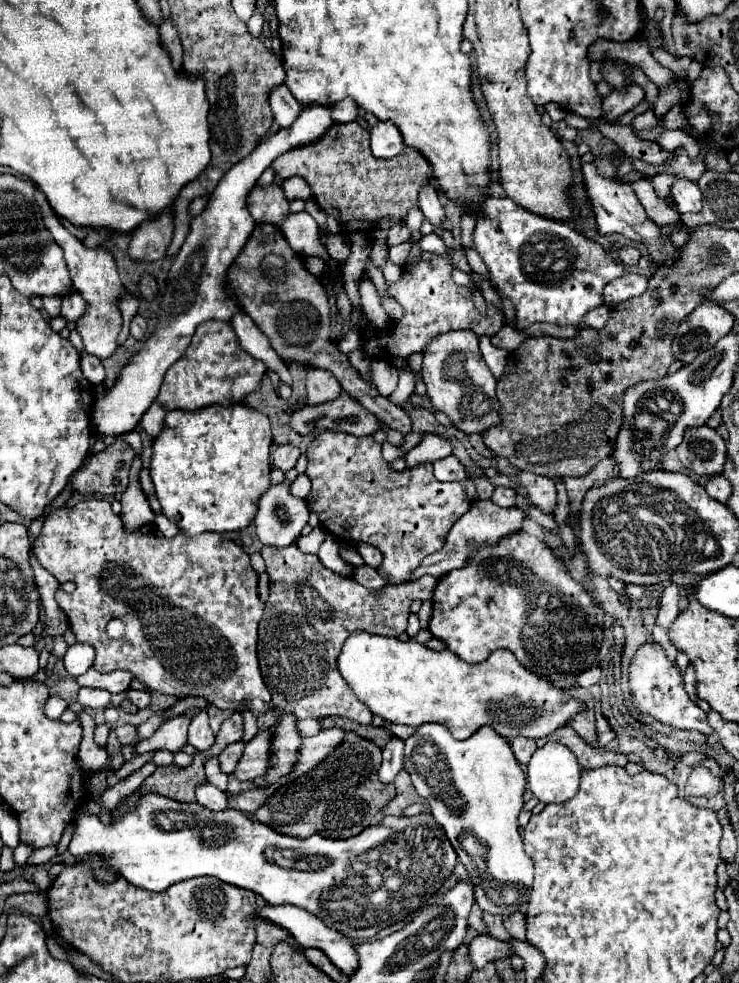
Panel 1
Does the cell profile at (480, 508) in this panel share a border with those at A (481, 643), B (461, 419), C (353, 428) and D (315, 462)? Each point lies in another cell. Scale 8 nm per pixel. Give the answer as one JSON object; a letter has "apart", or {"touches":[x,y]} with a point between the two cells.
{"A":{"touches":[473,546]},"B":"apart","C":"apart","D":{"touches":[445,541]}}

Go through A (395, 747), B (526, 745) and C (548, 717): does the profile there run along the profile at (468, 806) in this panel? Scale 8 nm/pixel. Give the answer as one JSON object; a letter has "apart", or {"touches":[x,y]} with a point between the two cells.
{"A":{"touches":[403,754]},"B":{"touches":[513,753]},"C":{"touches":[469,735]}}

